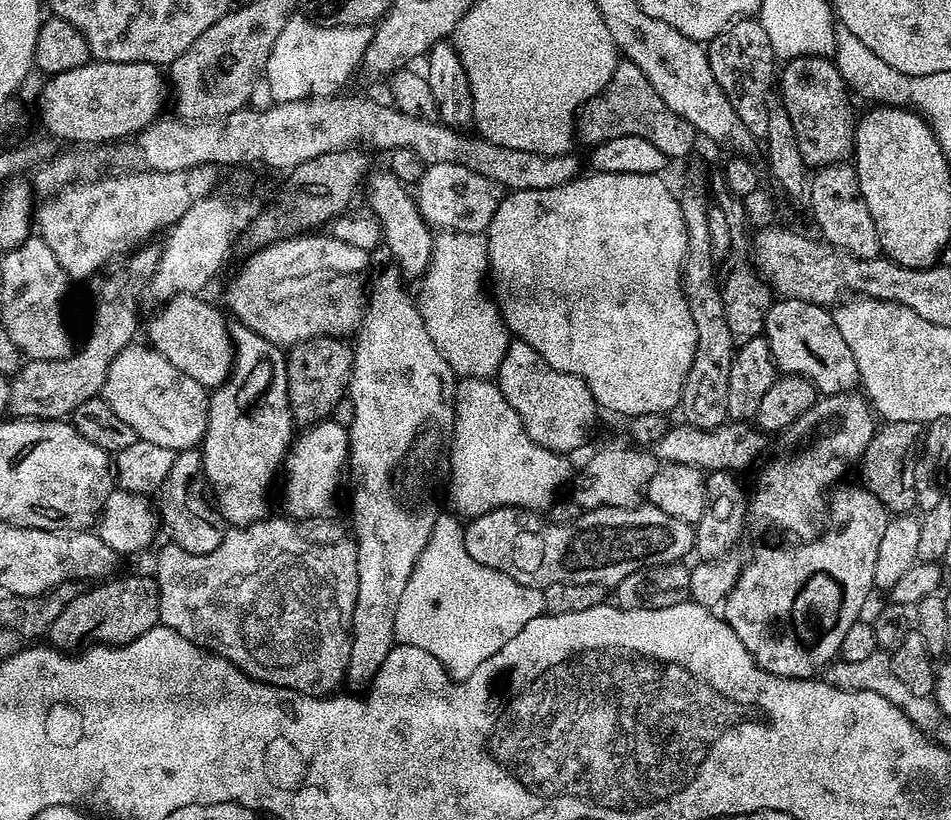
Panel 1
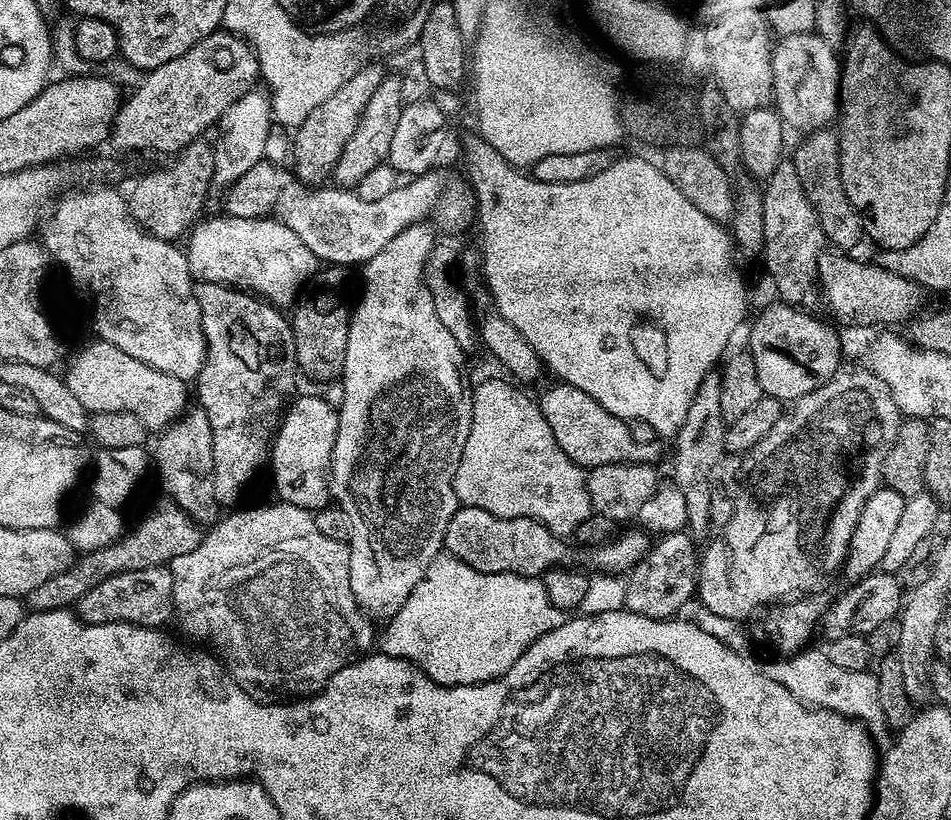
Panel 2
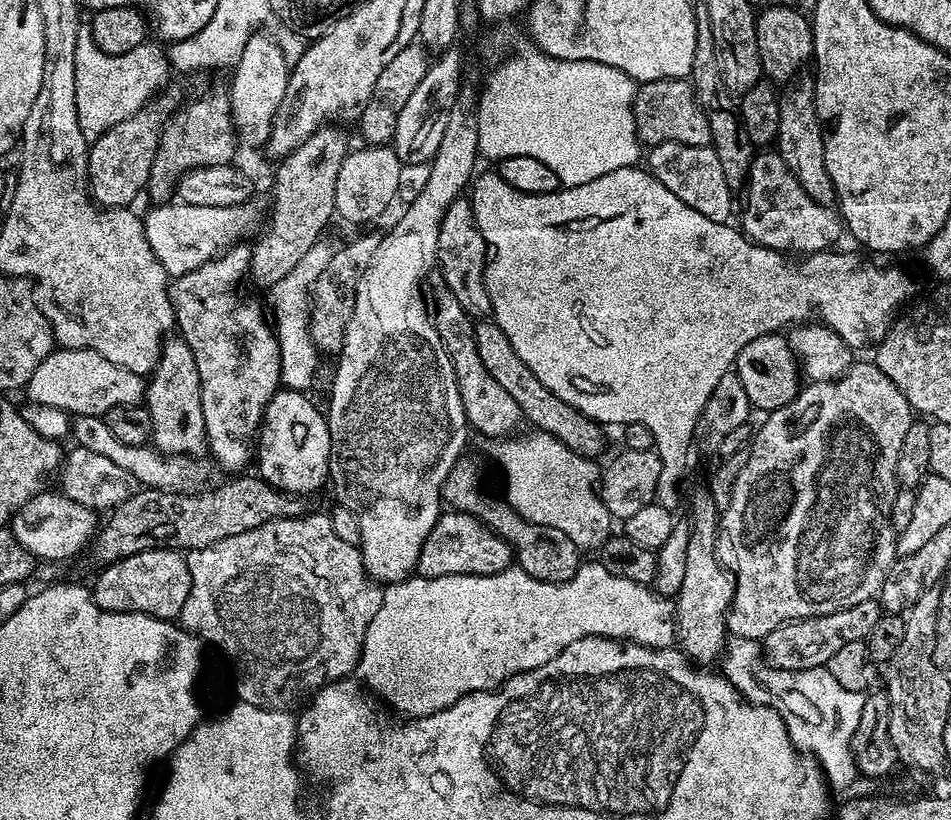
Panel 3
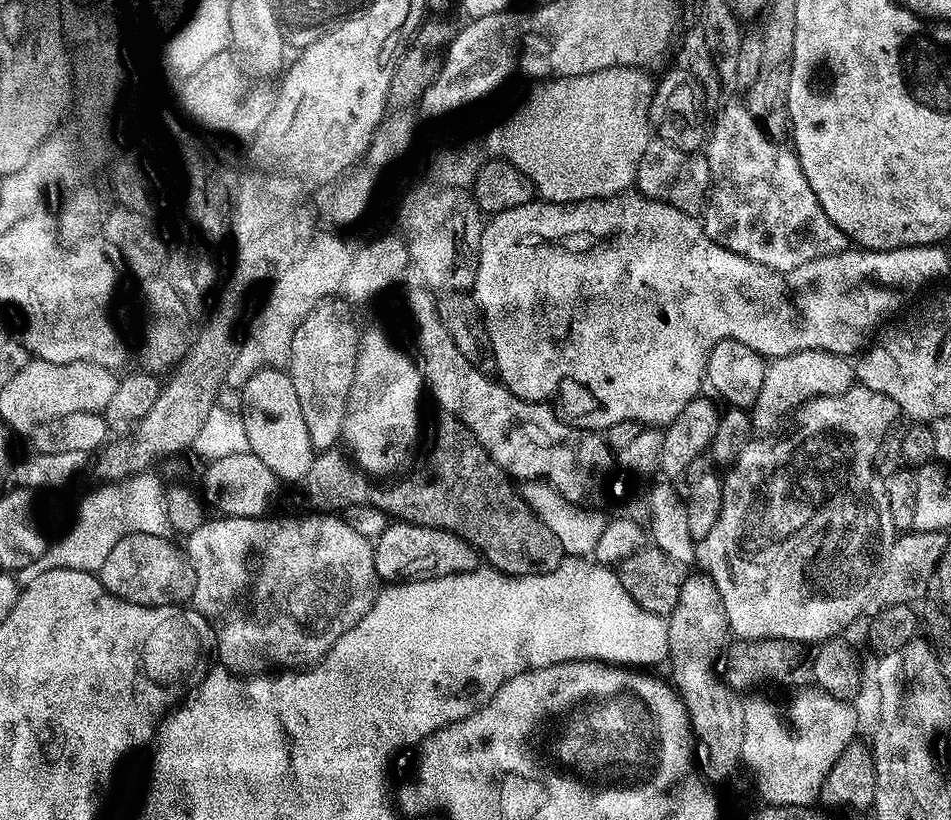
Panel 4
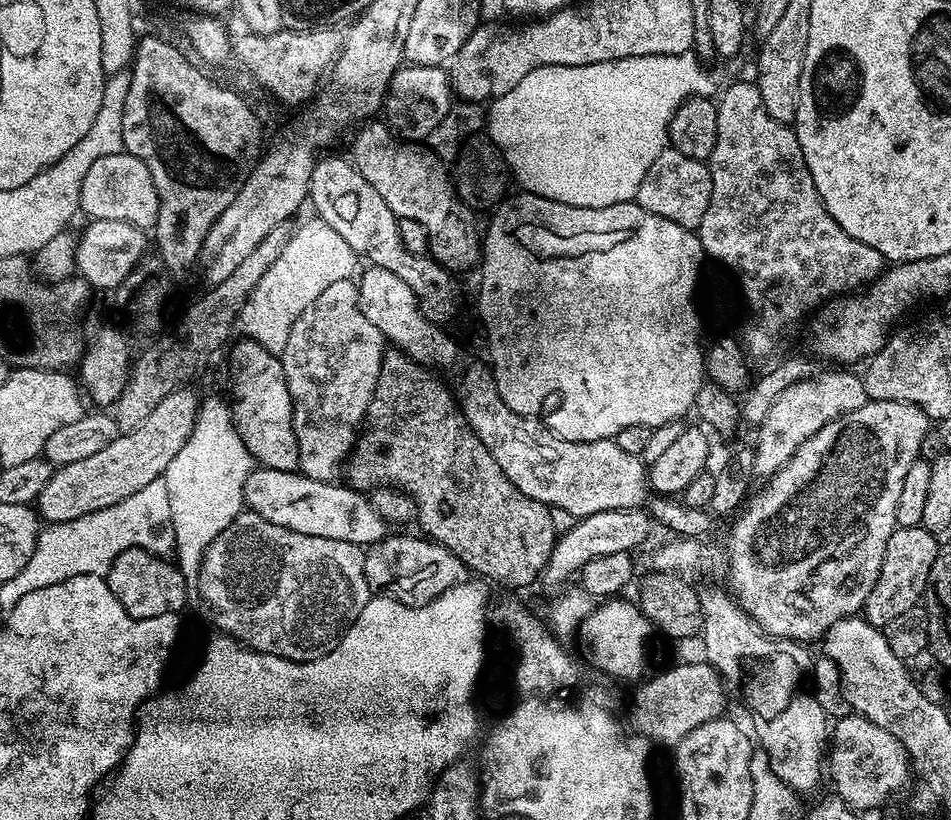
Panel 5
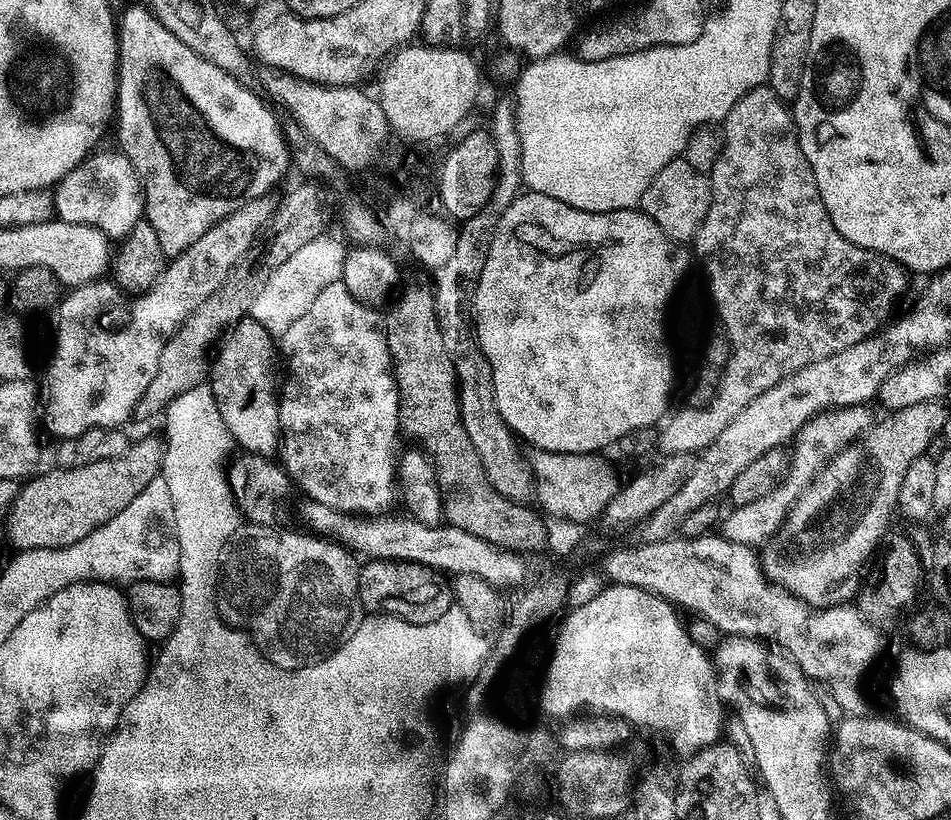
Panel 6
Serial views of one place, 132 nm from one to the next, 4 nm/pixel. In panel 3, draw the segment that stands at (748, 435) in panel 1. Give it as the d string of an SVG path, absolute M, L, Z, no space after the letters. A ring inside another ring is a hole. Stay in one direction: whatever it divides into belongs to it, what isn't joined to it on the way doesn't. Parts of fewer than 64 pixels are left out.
M481 319L475 325L475 330L476 353L478 358L482 358L482 366L486 366L490 378L494 378L494 382L498 382L498 386L502 386L502 390L506 390L506 394L510 394L510 398L518 402L521 417L527 423L529 420L535 431L558 438L558 442L562 442L579 456L599 457L599 452L604 448L605 429L595 420L586 418L586 414L582 414L574 406L562 402L558 394L550 394L550 390L546 390L546 386L542 386L542 382L538 382L534 374L530 374L530 366L526 366L526 362L522 362L522 358L514 354L514 346L510 346L506 334L498 327L495 319Z

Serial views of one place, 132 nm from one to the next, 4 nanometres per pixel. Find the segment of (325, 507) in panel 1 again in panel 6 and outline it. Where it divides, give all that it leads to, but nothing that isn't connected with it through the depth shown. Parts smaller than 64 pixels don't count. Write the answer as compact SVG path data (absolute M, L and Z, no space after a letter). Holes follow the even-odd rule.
M245 318L231 325L210 364L210 387L218 402L222 422L226 422L228 427L228 435L237 445L241 444L244 452L252 452L256 456L271 457L280 446L280 397L275 376L276 352L278 356L278 344L272 335L258 321Z

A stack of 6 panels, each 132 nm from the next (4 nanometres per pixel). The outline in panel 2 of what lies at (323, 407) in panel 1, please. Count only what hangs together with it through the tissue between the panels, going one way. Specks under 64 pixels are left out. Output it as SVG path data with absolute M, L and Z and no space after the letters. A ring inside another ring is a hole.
M325 267L315 277L316 289L308 297L305 295L291 309L290 323L294 334L296 366L303 375L305 372L312 380L336 382L344 375L344 366L348 363L346 342L354 300L353 293L352 296L348 293L348 274L350 272L347 267Z

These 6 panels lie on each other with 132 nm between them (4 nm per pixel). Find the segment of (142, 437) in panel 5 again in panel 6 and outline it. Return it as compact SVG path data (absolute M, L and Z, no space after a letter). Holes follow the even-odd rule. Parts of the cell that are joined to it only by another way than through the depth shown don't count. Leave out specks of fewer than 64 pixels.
M140 440L129 443L128 449L112 460L90 462L77 468L53 467L53 472L41 471L31 478L25 479L20 485L20 492L14 498L7 516L3 517L4 532L13 544L13 549L25 552L39 548L65 548L74 546L74 542L82 542L86 534L94 534L98 526L110 522L110 518L126 510L139 498L142 490L150 486L156 476L161 475L164 466L164 445L157 440Z

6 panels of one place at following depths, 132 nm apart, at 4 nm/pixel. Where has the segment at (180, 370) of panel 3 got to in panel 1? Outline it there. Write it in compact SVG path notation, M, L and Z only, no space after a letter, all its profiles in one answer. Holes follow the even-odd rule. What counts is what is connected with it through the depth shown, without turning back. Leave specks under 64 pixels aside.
M187 448L185 452L177 452L174 466L166 478L164 487L158 493L162 508L162 524L168 527L171 543L182 546L195 556L210 554L210 550L218 550L222 546L222 538L226 525L219 508L214 503L212 486L204 476L204 457L196 448Z

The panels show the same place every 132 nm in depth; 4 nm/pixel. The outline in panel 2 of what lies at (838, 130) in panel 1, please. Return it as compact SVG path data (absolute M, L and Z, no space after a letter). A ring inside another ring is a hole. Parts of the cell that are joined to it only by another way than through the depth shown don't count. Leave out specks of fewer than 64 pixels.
M815 31L783 33L772 45L771 73L773 75L773 107L789 129L800 130L802 134L827 129L839 115L840 70L842 64L837 51Z

